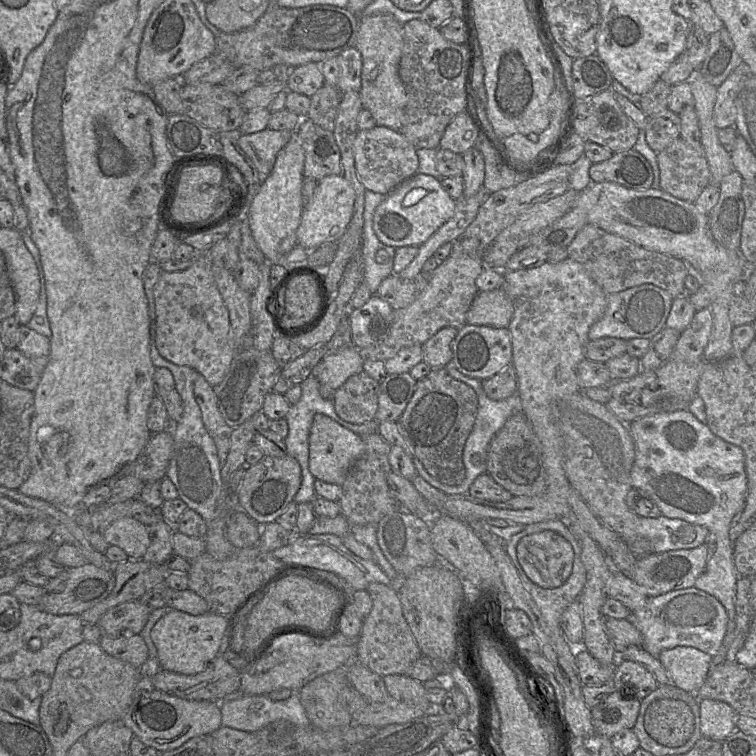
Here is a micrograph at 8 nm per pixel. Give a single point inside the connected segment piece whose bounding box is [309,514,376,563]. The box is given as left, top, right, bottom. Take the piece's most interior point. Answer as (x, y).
(338, 525)

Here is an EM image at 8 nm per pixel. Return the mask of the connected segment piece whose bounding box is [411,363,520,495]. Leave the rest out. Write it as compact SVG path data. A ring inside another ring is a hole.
M449 363L445 368L447 369L447 372L451 377L470 386L476 392L477 399L478 399L478 411L476 414L476 420L473 429L465 442L465 446L463 450L465 479L459 485L455 485L455 486L445 485L439 482L438 480L436 480L427 472L427 470L420 462L420 460L416 457L416 455L414 455L411 459L416 467L417 473L432 487L439 489L440 491L444 492L447 495L462 495L468 493L471 484L473 483L473 481L478 475L486 472L486 458L487 458L488 446L492 438L495 436L495 434L504 426L507 419L515 411L520 410L520 398L515 393L504 400L490 399L483 390L481 380L464 375L452 363ZM473 455L479 456L478 463L472 462Z

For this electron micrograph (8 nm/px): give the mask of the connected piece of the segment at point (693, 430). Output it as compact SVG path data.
M687 409L659 412L641 417L628 425L635 445L631 469L633 488L645 491L657 504L663 516L682 519L703 526L714 537L704 572L693 587L716 597L728 615L723 644L712 658L711 669L723 663L734 639L736 628L736 583L739 574L733 559L733 541L729 529L742 512L748 492L745 455L742 449L712 433Z

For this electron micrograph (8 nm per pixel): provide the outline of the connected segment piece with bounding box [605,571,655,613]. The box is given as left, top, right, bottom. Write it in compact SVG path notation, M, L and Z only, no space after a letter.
M613 571L605 590L607 597L622 602L630 613L640 610L648 597L655 597L647 596L638 584L619 571Z

